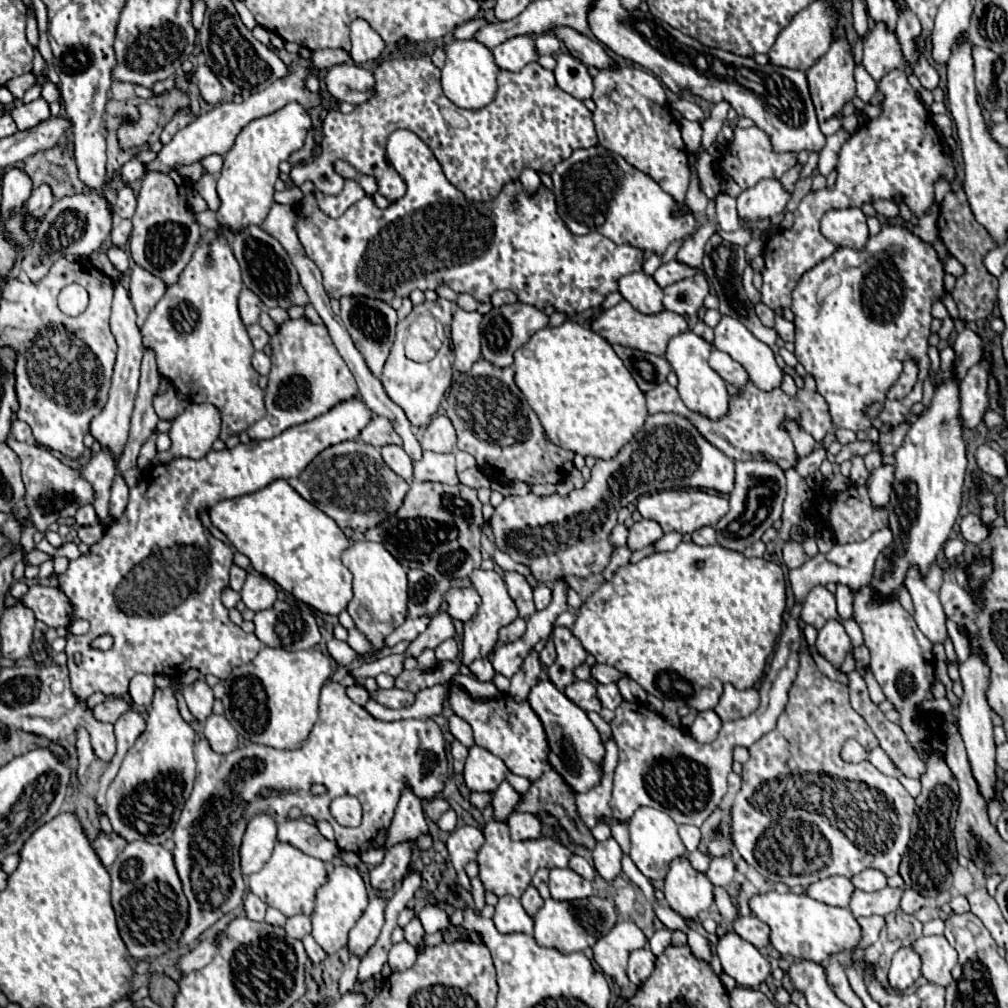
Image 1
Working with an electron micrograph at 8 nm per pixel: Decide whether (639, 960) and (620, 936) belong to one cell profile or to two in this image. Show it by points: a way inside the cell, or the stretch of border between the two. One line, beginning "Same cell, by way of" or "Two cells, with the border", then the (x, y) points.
Two cells, with the border (638, 986), (634, 985), (634, 983), (632, 983), (630, 979), (628, 979), (627, 962), (629, 961), (629, 956), (631, 952), (646, 947)

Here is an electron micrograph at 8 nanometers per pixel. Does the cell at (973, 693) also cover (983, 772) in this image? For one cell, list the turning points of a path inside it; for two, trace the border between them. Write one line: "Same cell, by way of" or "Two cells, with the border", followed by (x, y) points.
Same cell, by way of (977, 748)

